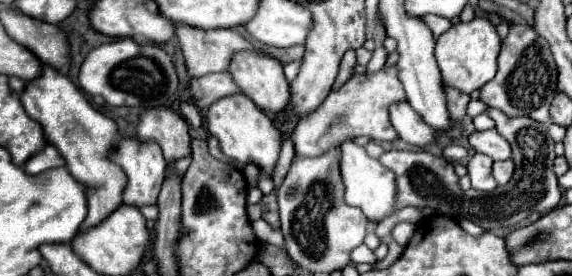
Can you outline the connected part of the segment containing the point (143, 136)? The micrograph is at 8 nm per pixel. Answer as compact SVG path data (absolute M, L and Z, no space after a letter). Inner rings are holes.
M149 109L141 115L137 127L139 141L153 141L163 149L165 161L173 163L191 157L189 125L171 109Z

